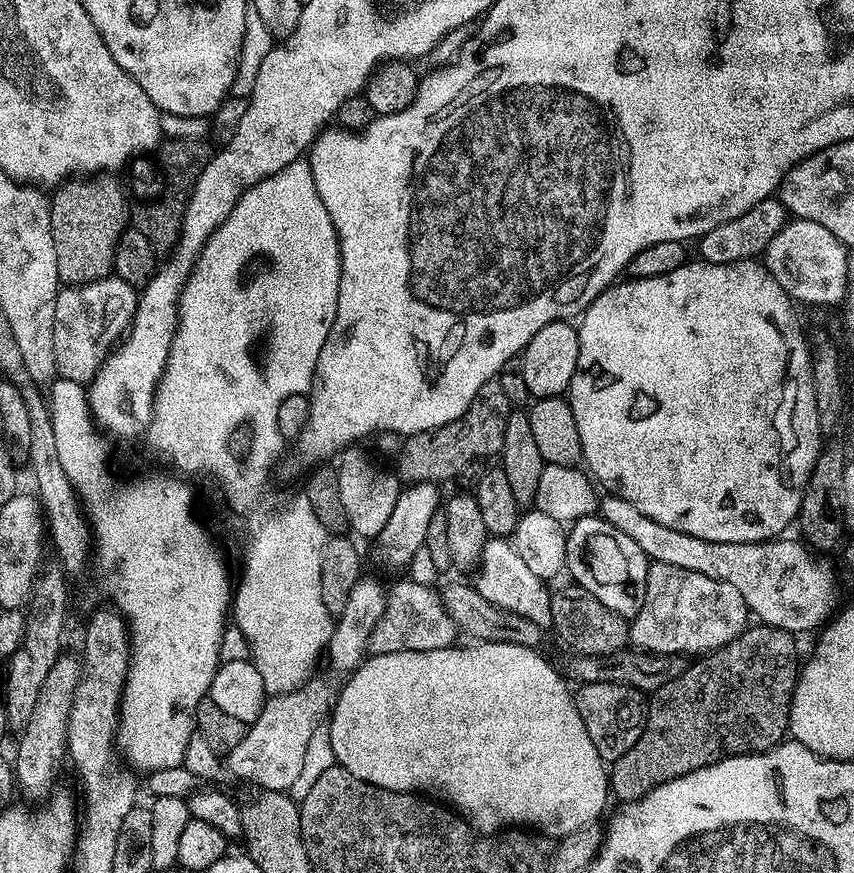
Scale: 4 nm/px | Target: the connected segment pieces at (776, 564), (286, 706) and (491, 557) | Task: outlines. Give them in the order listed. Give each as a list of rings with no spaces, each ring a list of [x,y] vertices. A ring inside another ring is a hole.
[[[604,494],[598,500],[599,515],[614,530],[622,530],[626,538],[638,542],[649,561],[666,566],[676,566],[682,570],[694,570],[694,574],[706,574],[706,578],[714,578],[718,582],[730,582],[742,594],[749,613],[759,623],[769,624],[793,634],[808,632],[823,622],[832,610],[835,582],[832,581],[832,572],[824,564],[815,560],[817,557],[799,539],[773,538],[771,540],[757,540],[756,542],[714,542],[694,538],[694,534],[682,534],[670,526],[662,526],[662,522],[654,522],[654,518],[644,516],[630,502],[615,494]]]
[[[311,684],[290,692],[278,692],[265,699],[262,714],[247,725],[242,742],[228,753],[227,771],[229,768],[234,775],[257,784],[257,789],[266,792],[287,792],[290,786],[294,786],[298,774],[302,774],[306,746],[310,746],[310,738],[317,735],[320,719],[322,724],[334,703],[334,692],[326,685]]]
[[[489,538],[485,542],[475,572],[474,587],[478,590],[478,594],[482,594],[482,598],[487,598],[489,602],[494,602],[506,610],[514,610],[514,614],[522,614],[522,618],[530,618],[530,622],[534,622],[539,628],[547,629],[551,625],[552,598],[549,585],[539,580],[526,567],[526,562],[518,558],[516,549],[507,539]]]

